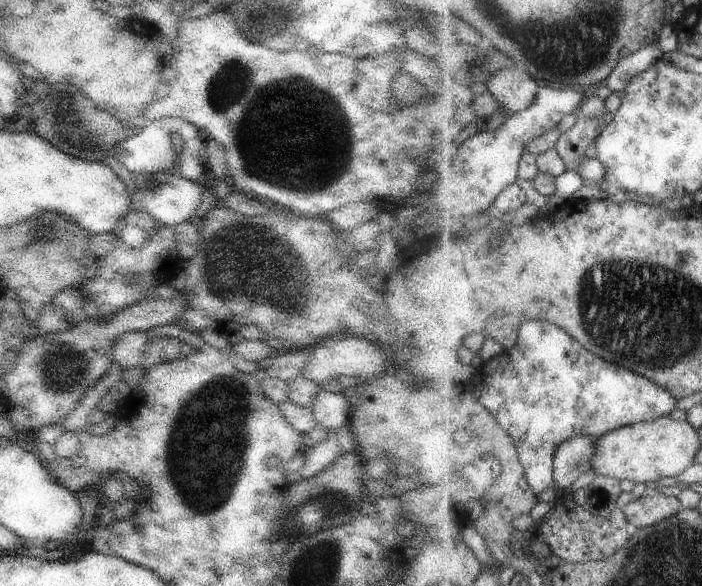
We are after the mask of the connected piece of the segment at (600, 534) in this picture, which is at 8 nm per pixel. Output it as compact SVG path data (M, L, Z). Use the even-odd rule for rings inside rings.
M574 490L559 491L554 508L539 525L540 537L560 560L587 563L610 558L628 544L632 534L639 531L640 528L631 522L625 509L616 507L607 517L600 516L577 503L574 494Z

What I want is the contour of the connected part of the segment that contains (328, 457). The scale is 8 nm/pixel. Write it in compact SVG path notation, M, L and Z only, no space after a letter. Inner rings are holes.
M328 430L326 440L305 450L305 466L302 469L304 479L322 477L326 469L332 466L344 452L338 442L338 431Z

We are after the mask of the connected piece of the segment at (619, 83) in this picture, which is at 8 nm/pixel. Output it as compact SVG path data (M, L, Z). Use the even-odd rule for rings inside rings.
M658 43L646 46L631 57L624 58L605 84L612 91L624 92L636 76L654 67L664 56L666 55L660 50Z

